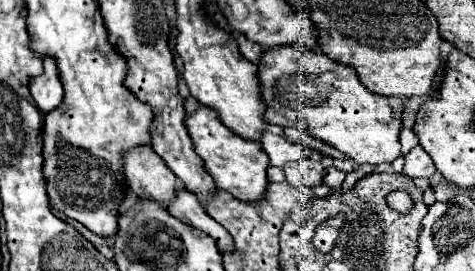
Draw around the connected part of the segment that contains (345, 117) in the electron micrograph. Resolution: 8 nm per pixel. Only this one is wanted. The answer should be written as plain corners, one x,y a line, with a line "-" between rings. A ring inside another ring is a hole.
270,48
262,56
262,64
258,66
258,78
266,104
266,120
270,124
294,126
298,120
304,120
312,136
338,148
346,158
354,160
356,164
376,166
382,162
394,162
400,156
398,136
402,130
402,100
396,96
380,96
370,92
360,82
354,68
338,64
326,58
326,54
306,48

